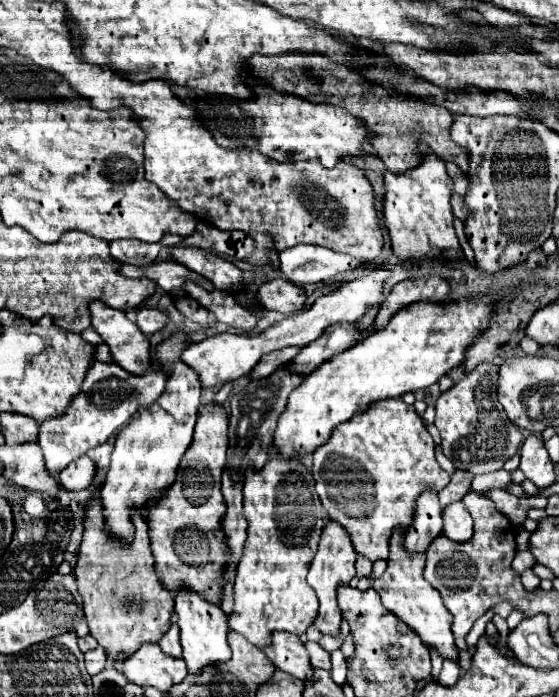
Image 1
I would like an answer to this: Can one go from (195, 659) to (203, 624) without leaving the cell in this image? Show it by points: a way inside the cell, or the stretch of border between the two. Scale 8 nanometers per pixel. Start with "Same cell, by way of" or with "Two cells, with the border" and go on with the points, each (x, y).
Same cell, by way of (196, 642)

